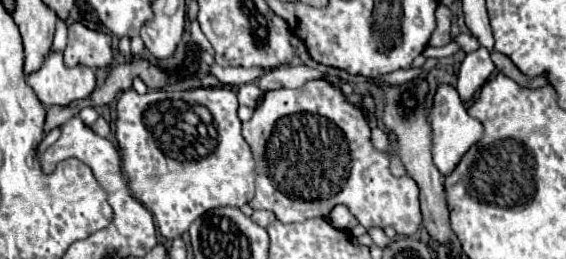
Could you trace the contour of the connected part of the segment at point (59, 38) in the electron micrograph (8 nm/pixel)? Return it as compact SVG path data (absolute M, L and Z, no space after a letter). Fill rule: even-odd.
M57 18L57 32L55 32L51 52L63 52L65 44L67 44L67 22L63 18Z

